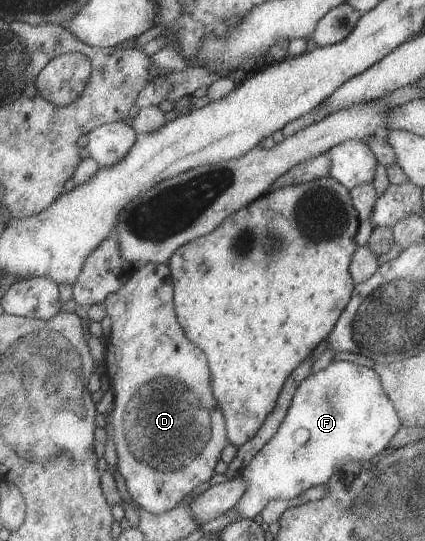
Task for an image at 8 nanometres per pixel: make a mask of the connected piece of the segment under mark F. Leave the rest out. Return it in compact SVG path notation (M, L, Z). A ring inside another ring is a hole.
M331 362L320 372L301 381L280 429L243 469L240 477L247 481L247 490L234 507L240 513L237 519L253 520L269 501L294 499L310 487L327 484L332 475L342 472L348 462L367 466L389 451L392 438L401 427L398 412L374 370L353 362Z

